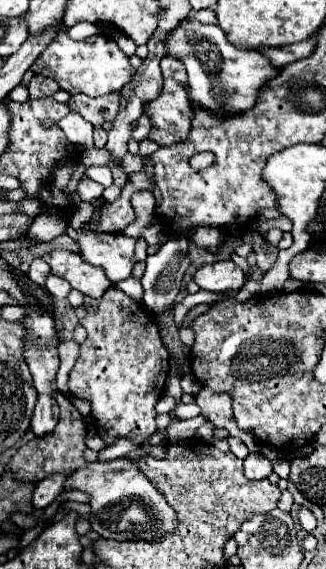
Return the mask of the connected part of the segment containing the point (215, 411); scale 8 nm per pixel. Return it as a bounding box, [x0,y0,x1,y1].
[196,388,258,452]

